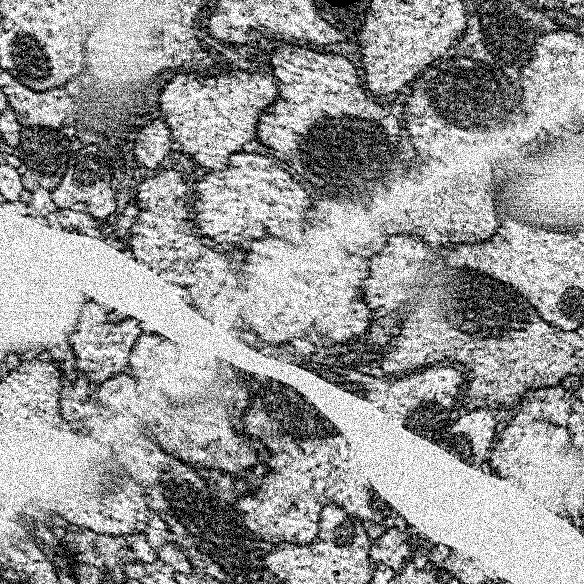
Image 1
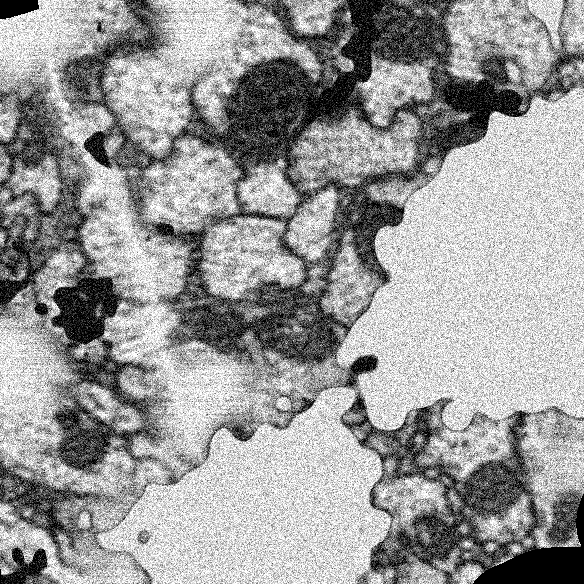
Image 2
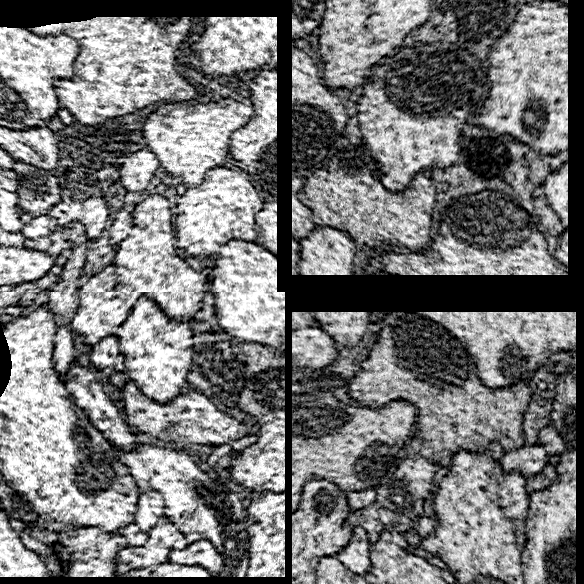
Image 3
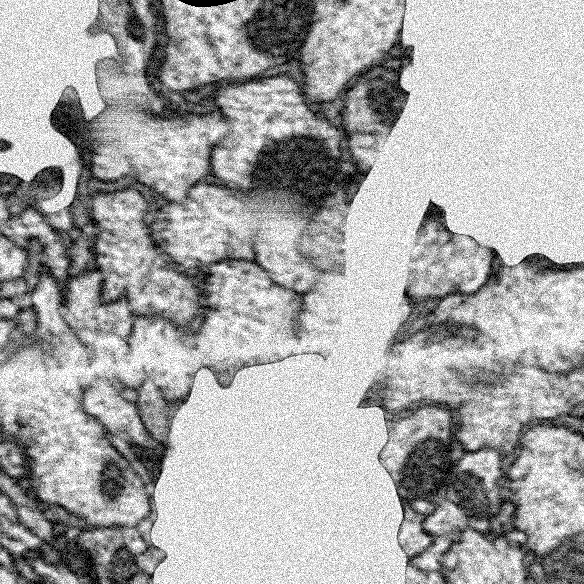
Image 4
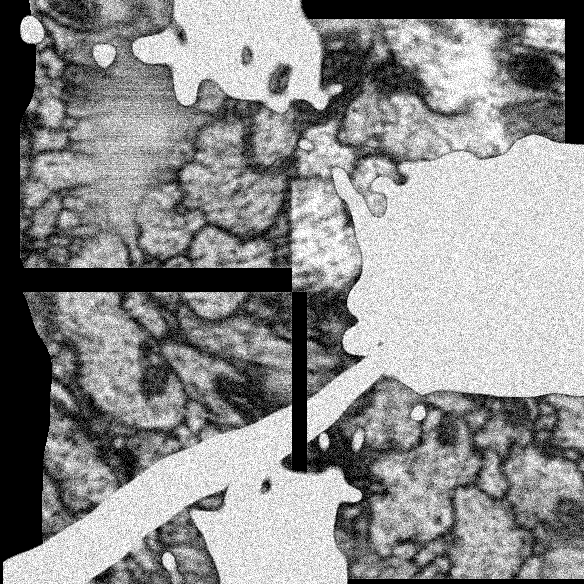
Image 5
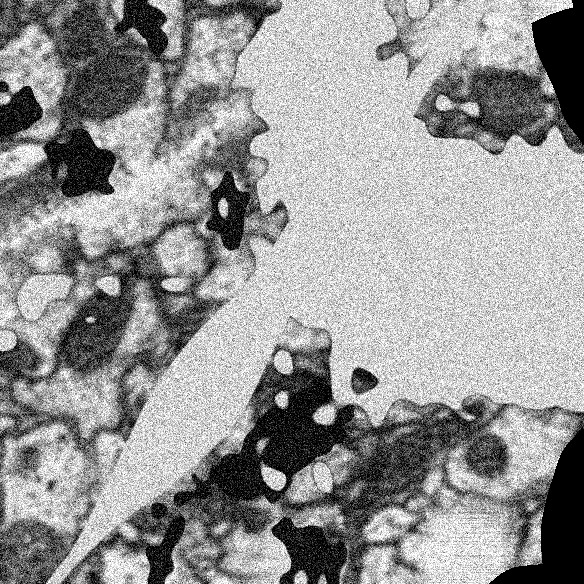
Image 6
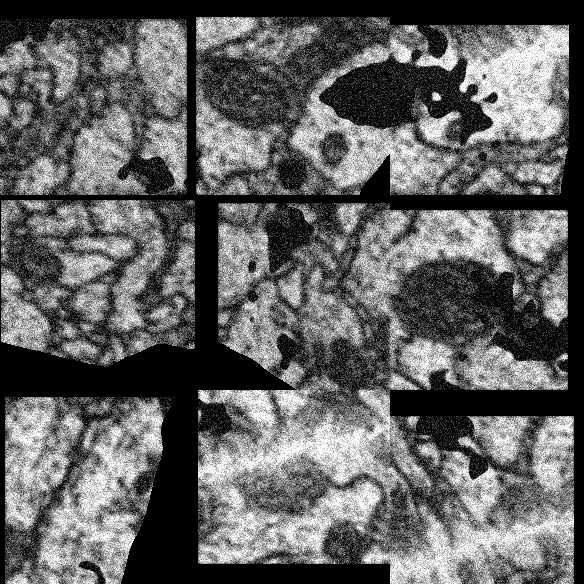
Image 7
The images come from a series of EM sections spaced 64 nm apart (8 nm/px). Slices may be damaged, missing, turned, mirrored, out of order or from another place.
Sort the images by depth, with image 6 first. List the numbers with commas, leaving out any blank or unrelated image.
6, 4, 1, 5, 3, 2, 7

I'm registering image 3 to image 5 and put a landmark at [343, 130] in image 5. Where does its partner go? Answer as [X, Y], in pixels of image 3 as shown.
[303, 191]

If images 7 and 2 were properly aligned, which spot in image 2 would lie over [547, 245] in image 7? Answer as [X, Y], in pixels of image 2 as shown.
[331, 17]

